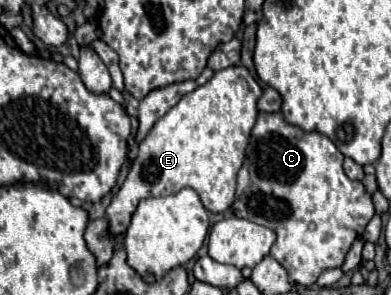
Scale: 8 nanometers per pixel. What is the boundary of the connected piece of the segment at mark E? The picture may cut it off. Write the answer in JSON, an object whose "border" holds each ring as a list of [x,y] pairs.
{"border":[[[233,65],[215,71],[205,85],[183,95],[139,145],[139,155],[131,163],[125,183],[105,211],[109,233],[117,237],[127,229],[131,211],[139,199],[173,195],[183,187],[195,189],[207,211],[227,211],[235,201],[235,179],[245,159],[245,147],[257,119],[257,99],[261,93],[263,89],[251,73],[243,65]]]}

